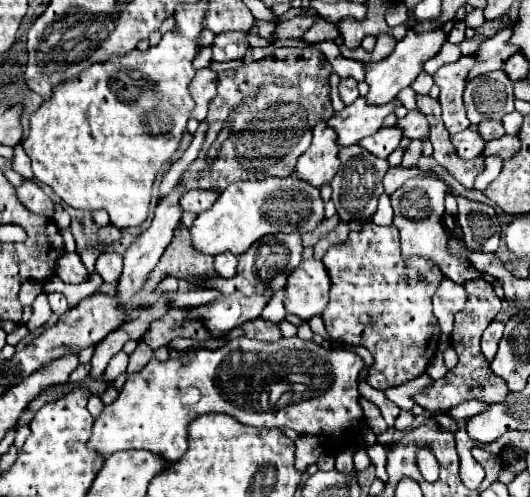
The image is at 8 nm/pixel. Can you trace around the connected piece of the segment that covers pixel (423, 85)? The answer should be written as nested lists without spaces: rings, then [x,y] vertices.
[[[422,72],[420,76],[418,76],[418,80],[412,84],[412,90],[416,92],[416,94],[428,94],[428,90],[432,88],[432,76],[430,74],[426,74],[426,72]]]

